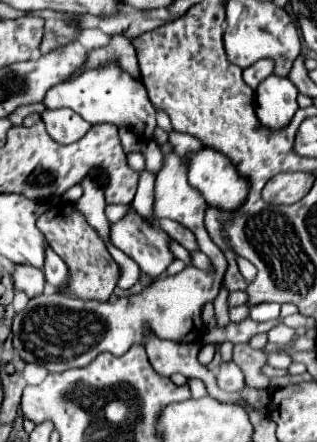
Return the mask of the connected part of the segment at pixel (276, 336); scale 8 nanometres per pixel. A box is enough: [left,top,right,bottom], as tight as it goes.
[269,323,295,345]

